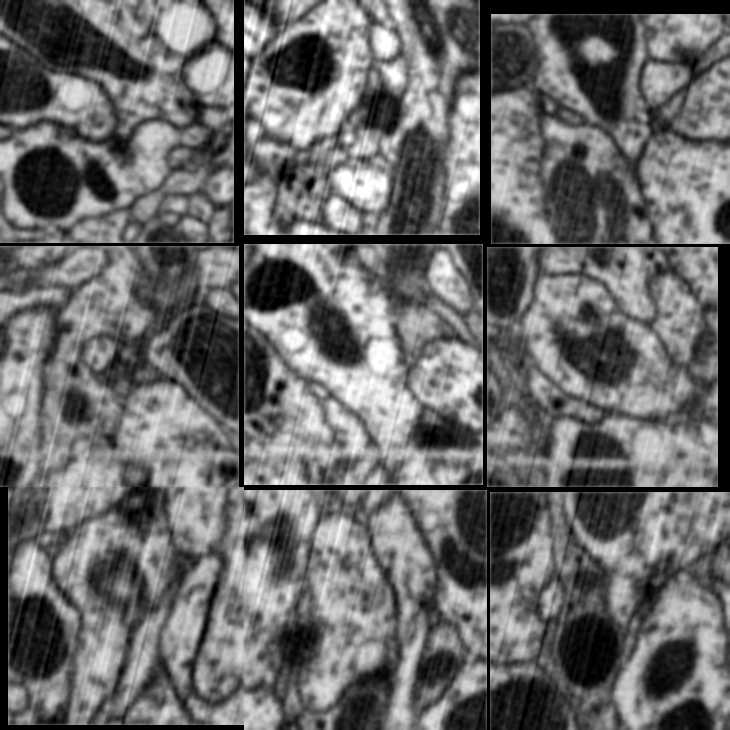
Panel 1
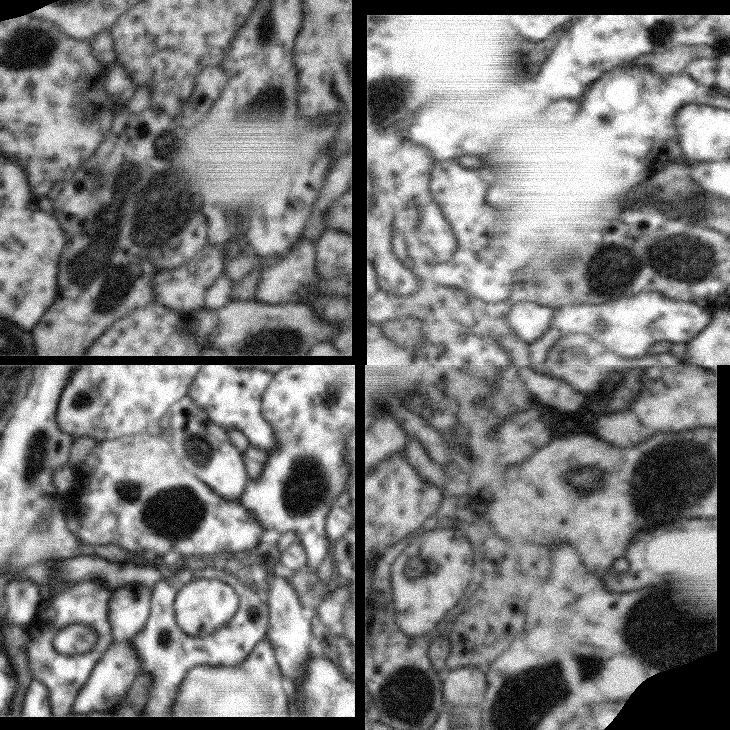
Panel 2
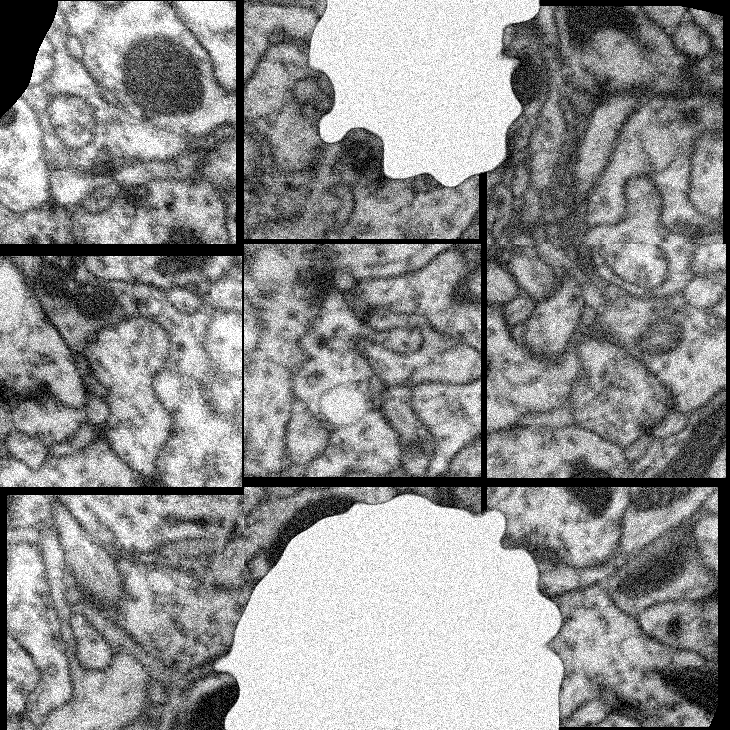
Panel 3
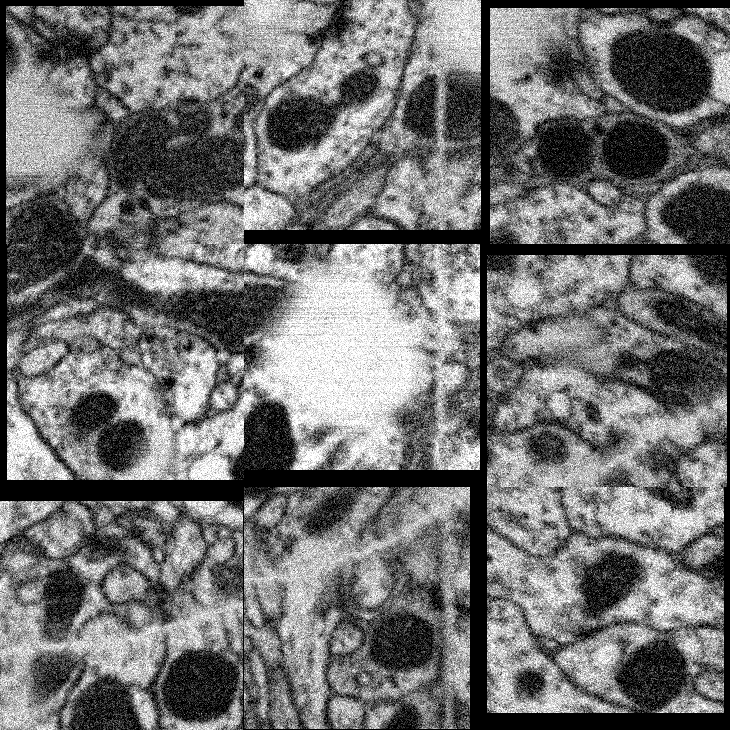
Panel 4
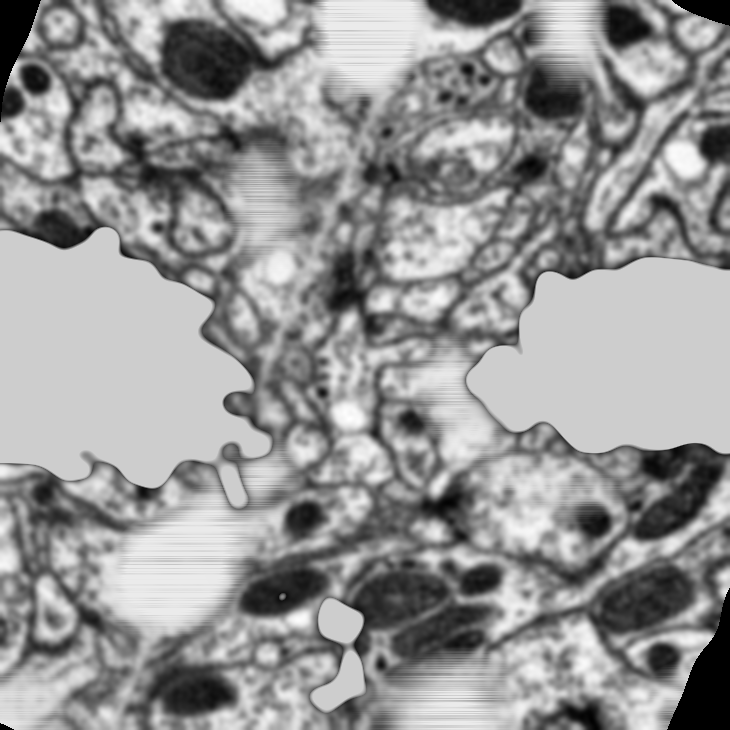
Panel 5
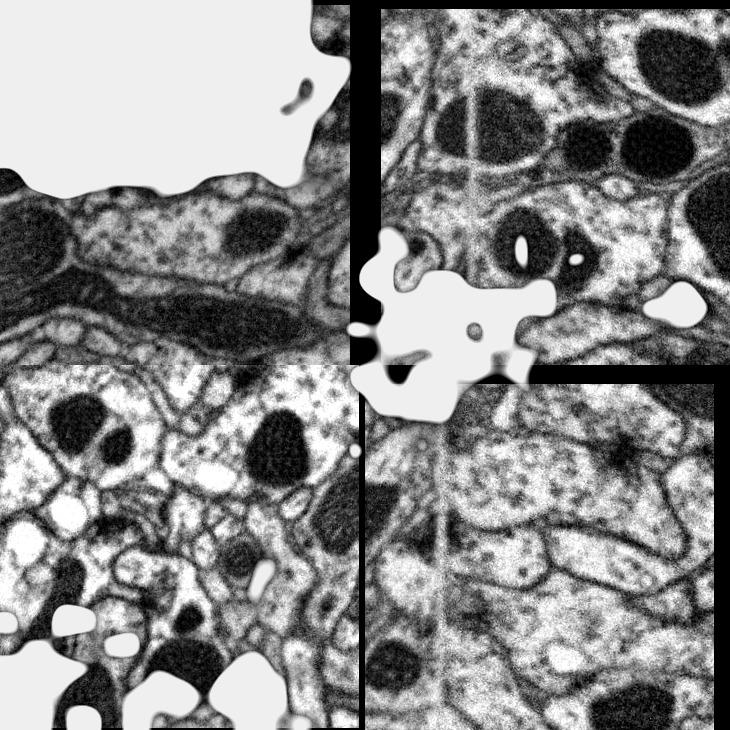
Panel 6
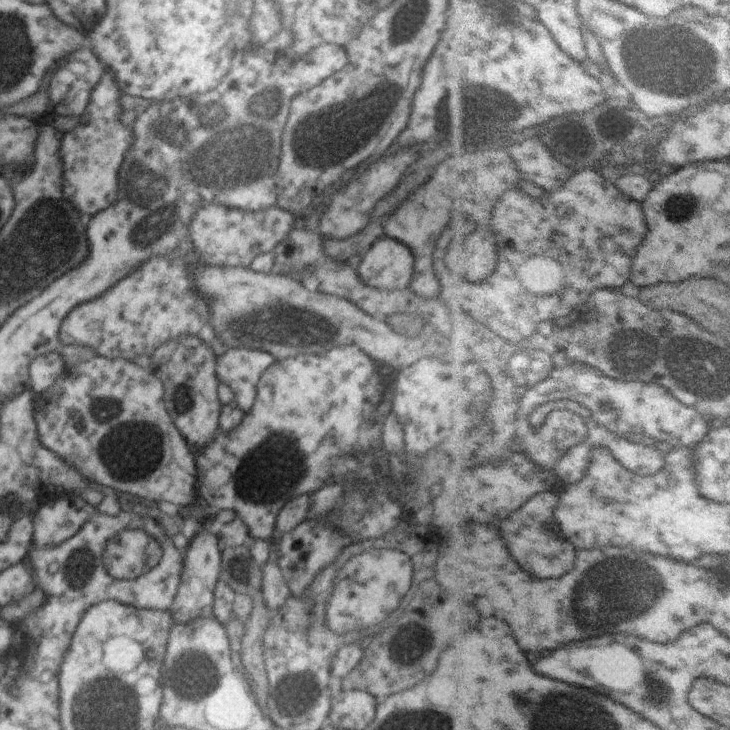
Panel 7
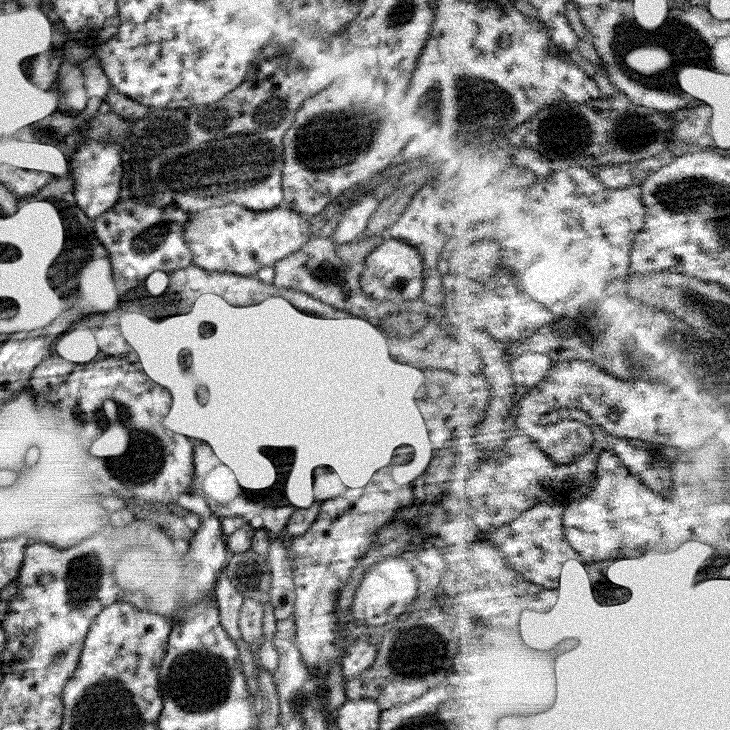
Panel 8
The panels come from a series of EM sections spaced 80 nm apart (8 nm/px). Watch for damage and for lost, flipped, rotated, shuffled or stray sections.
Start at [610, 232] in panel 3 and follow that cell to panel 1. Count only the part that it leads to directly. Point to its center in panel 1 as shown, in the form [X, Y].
[100, 37]

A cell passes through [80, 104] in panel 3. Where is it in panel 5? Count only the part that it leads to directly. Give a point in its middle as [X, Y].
[89, 142]

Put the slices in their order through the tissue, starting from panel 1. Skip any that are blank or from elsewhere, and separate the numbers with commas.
1, 6, 4, 8, 7, 2, 5, 3

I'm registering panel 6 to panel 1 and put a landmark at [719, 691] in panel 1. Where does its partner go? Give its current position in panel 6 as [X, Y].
[696, 17]

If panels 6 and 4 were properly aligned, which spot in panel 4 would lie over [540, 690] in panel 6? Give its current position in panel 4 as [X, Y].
[559, 650]

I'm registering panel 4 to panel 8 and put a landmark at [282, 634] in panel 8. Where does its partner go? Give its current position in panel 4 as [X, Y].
[267, 623]

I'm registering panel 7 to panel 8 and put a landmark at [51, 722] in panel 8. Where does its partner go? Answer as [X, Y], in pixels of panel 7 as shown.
[44, 716]

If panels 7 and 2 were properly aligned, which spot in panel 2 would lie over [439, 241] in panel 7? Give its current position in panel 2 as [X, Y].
[391, 237]

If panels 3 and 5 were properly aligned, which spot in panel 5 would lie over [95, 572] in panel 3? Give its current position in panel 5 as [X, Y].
[72, 539]

